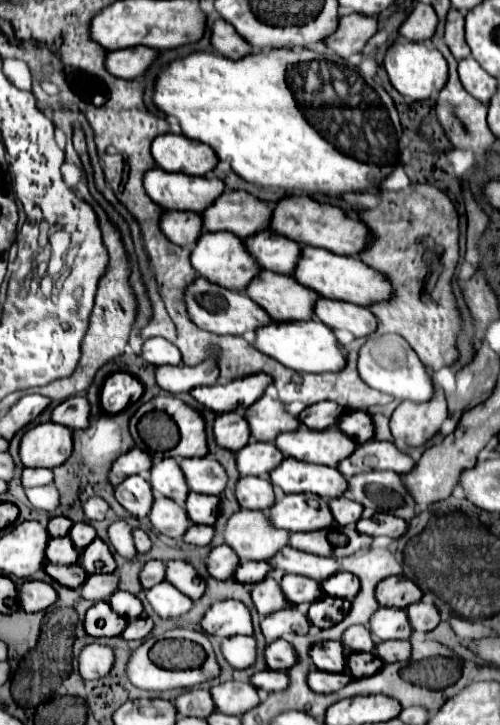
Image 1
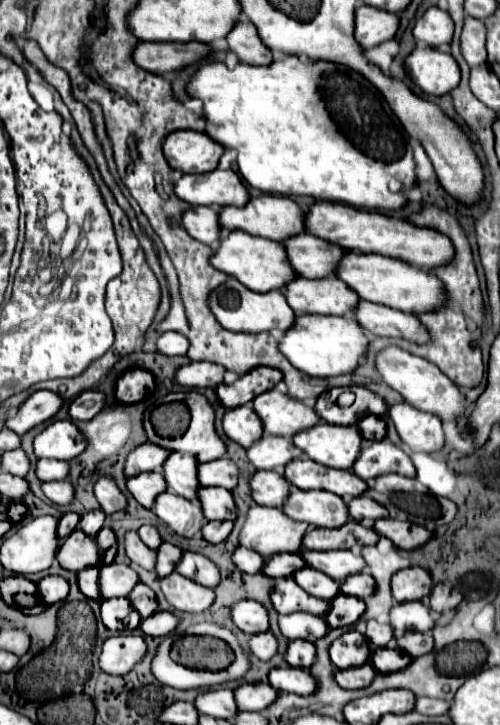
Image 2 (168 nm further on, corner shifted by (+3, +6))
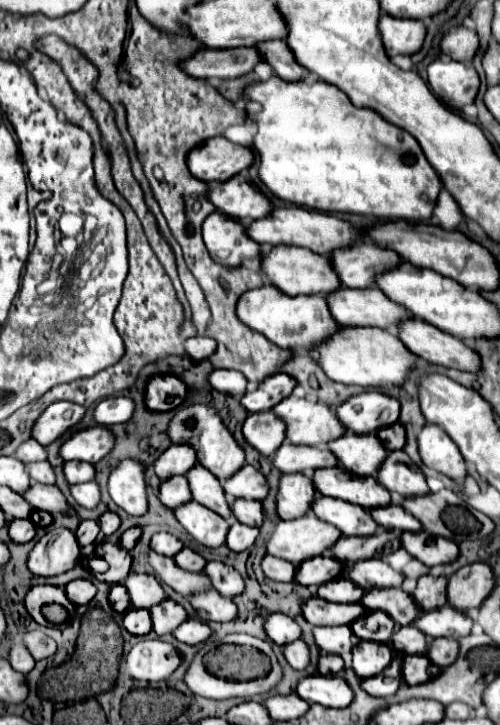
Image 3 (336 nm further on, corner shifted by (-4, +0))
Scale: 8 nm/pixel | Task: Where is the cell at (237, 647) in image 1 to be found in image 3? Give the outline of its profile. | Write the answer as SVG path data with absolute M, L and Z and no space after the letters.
M292 641L292 643L286 643L284 647L282 647L282 655L284 655L284 659L288 661L288 665L292 667L292 669L304 669L306 665L308 665L308 661L310 661L310 657L308 657L308 645L304 643L304 641Z

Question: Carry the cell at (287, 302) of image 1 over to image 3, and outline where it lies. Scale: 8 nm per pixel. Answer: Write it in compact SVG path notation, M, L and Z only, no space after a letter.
M338 287L336 291L326 295L326 303L332 319L340 327L360 325L360 327L390 329L400 319L412 317L408 311L388 301L388 297L376 287L368 287L368 289Z

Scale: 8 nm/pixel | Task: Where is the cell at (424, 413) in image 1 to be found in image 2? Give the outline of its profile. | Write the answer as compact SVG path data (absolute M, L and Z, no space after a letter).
M409 403L389 407L389 417L393 419L401 441L411 451L435 453L443 449L445 437L443 437L443 427L439 417L423 413L411 407Z

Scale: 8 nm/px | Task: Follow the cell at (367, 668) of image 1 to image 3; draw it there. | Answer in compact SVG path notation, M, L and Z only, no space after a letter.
M404 655L402 659L402 679L408 685L420 685L438 673L440 669L426 655Z

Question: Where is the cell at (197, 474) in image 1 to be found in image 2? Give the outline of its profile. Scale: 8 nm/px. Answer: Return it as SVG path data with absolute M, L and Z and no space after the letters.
M229 457L203 463L199 465L199 483L203 487L225 487L233 491L237 487L237 465Z

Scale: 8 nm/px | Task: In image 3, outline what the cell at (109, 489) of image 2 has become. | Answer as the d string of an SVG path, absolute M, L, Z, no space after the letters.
M126 461L116 467L108 477L108 493L112 501L128 515L144 515L148 509L144 467L136 461Z

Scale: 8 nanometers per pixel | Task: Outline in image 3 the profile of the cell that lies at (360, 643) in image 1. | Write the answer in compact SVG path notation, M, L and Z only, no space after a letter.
M406 625L406 627L396 627L392 637L390 637L390 647L396 653L402 655L412 655L412 653L424 653L428 649L424 633L416 631L416 627Z

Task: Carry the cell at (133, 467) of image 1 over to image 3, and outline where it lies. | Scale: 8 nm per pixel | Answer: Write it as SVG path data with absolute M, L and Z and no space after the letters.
M170 445L156 461L154 473L164 481L174 475L184 475L188 467L196 465L196 453L188 445Z

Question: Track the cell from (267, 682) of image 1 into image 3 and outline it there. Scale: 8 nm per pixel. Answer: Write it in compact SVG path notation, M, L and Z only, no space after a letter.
M312 675L304 677L296 685L298 697L304 701L312 701L324 707L348 707L352 701L352 689L346 685L342 677L322 677L322 675Z

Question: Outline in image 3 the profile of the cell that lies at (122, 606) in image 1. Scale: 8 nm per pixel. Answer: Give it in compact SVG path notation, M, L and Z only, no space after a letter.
M164 599L158 605L150 607L150 615L152 615L152 629L158 635L170 633L172 627L178 627L186 619L184 607L172 599Z

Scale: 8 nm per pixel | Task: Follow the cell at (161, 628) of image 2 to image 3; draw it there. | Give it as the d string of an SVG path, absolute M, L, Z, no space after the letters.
M186 619L186 623L178 625L172 631L172 637L180 643L188 643L188 645L198 645L202 641L206 641L210 637L210 627L204 621L198 619Z

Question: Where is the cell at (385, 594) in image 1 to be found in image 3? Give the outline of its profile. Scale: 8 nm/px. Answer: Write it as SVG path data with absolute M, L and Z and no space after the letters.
M424 575L418 579L418 585L412 593L414 603L422 611L432 611L436 607L442 607L446 603L446 577L432 577Z

